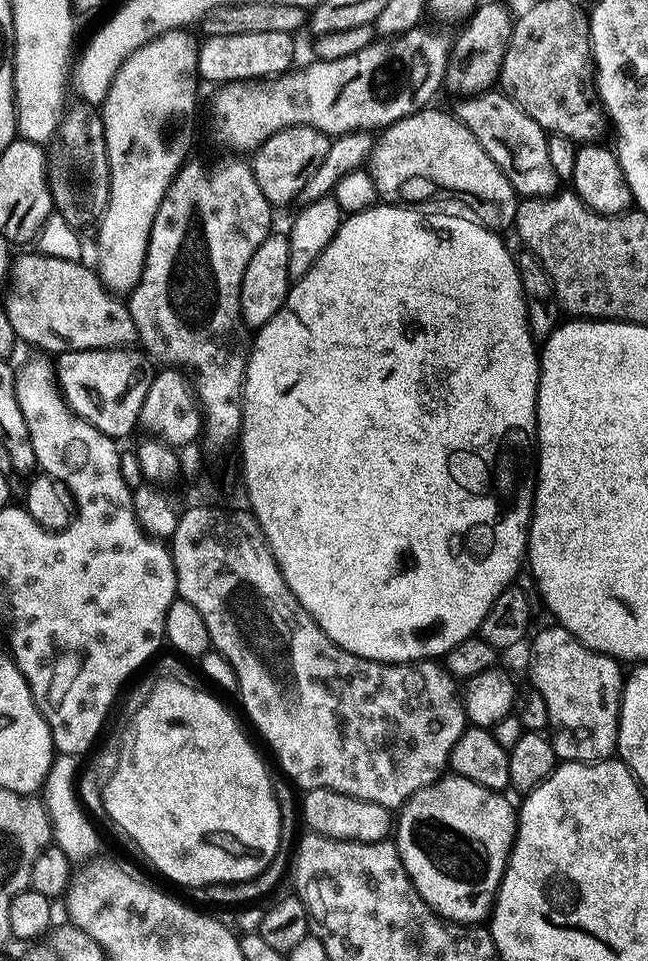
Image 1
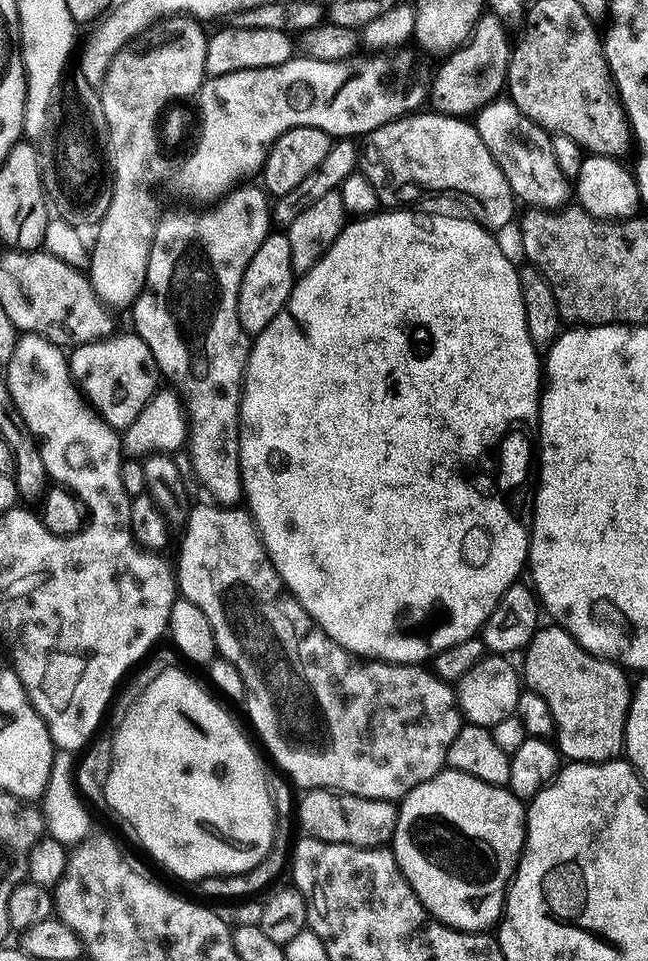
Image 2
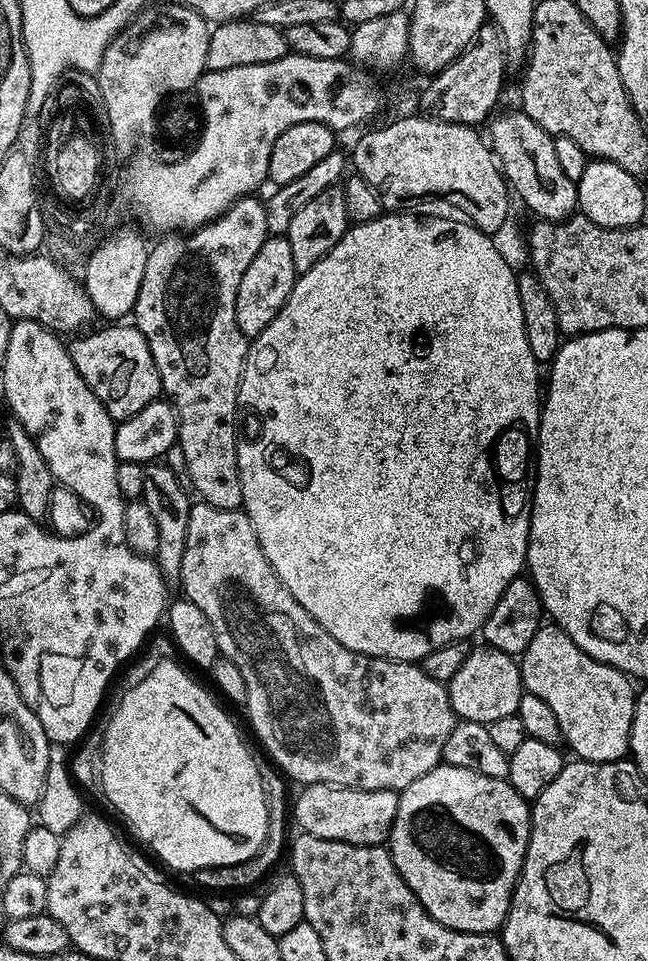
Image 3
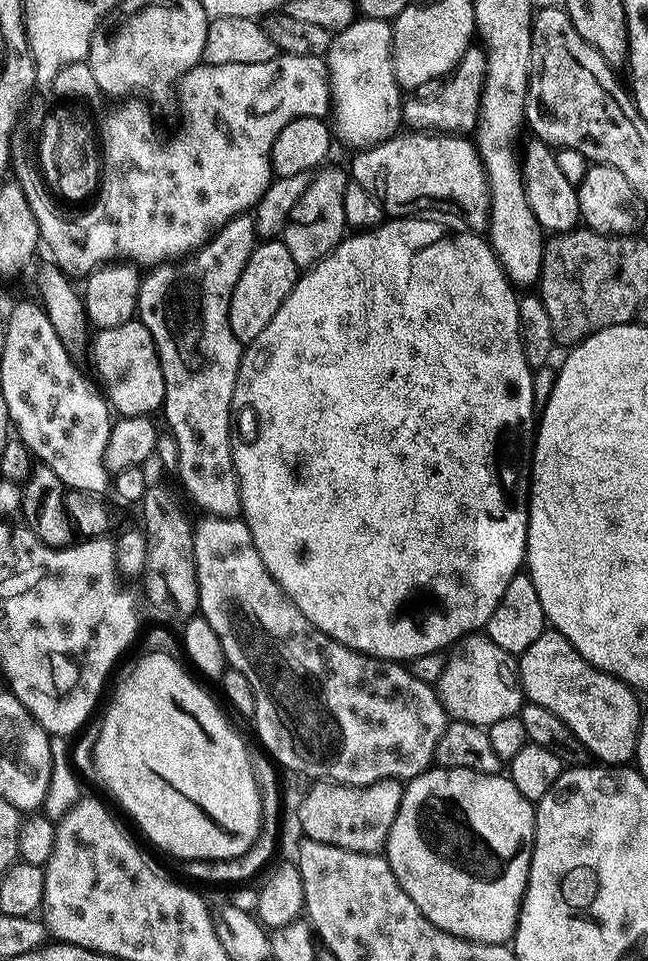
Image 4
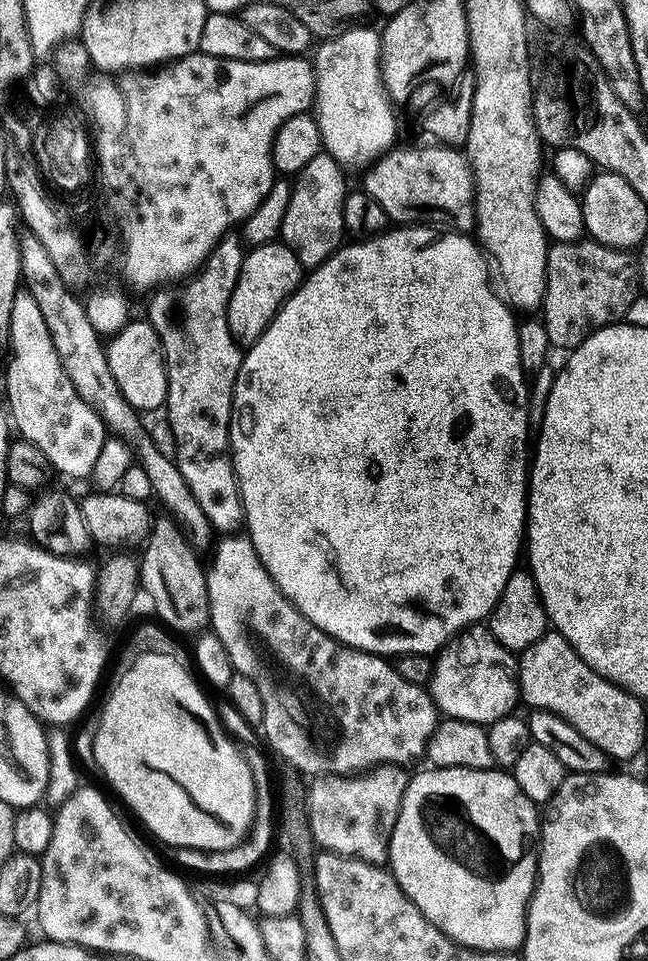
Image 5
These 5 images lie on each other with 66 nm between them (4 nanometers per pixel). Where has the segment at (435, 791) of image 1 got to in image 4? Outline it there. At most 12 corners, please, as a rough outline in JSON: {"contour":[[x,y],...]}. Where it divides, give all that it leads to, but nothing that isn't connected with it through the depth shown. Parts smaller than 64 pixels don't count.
{"contour":[[429,767],[386,845],[443,932],[508,944],[536,810],[504,774]]}

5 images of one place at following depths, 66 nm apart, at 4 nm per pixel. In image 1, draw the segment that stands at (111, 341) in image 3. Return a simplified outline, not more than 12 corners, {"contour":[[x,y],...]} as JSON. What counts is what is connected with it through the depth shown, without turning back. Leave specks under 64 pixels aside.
{"contour":[[136,350],[61,352],[68,407],[117,442],[152,381]]}

